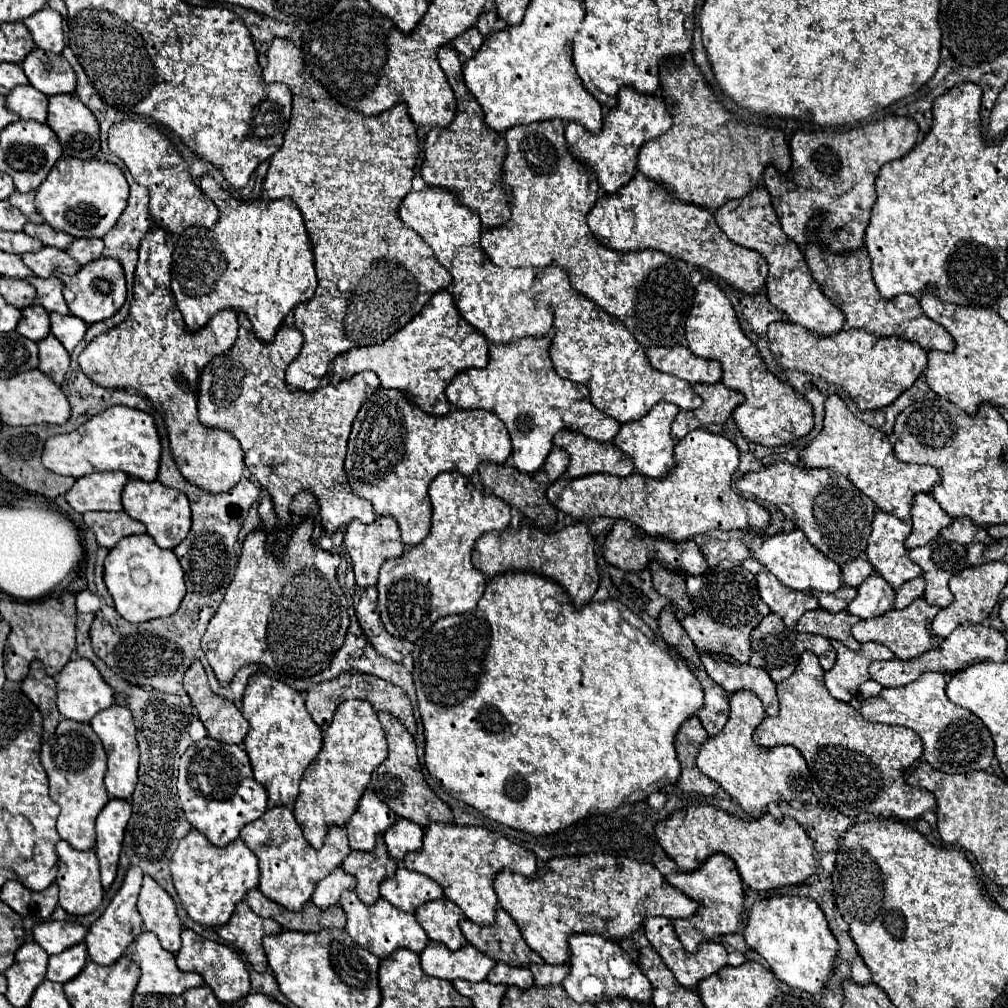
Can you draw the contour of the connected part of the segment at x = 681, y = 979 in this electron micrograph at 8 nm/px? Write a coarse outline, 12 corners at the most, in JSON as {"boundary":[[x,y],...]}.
{"boundary":[[648,917],[644,933],[678,983],[696,991],[728,965],[714,941],[688,953],[672,921]]}

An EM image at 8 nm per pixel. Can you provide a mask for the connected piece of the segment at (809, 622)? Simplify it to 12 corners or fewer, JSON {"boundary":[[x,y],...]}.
{"boundary":[[814,609],[800,617],[800,633],[816,633],[860,649],[850,627],[860,619],[848,611]]}

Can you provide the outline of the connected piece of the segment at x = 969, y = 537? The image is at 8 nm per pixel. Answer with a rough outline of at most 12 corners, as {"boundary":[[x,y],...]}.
{"boundary":[[954,519],[940,531],[948,541],[960,545],[976,543],[980,527],[970,519]]}

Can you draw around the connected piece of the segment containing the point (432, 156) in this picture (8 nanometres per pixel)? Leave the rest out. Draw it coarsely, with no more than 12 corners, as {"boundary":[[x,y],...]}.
{"boundary":[[450,45],[438,63],[458,111],[424,141],[420,175],[478,213],[510,219],[500,183],[504,135],[484,127]]}

